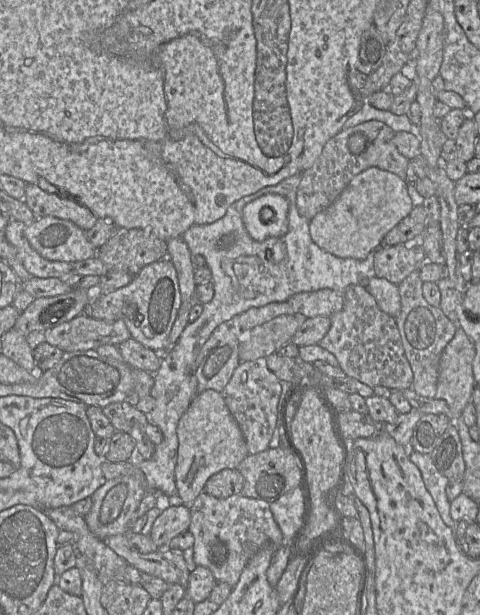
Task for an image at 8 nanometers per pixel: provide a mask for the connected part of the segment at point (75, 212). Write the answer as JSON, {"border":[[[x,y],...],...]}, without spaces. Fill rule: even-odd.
{"border":[[[32,183],[26,184],[24,202],[37,218],[52,216],[69,220],[84,231],[92,228],[98,219],[72,197],[49,193]]]}

